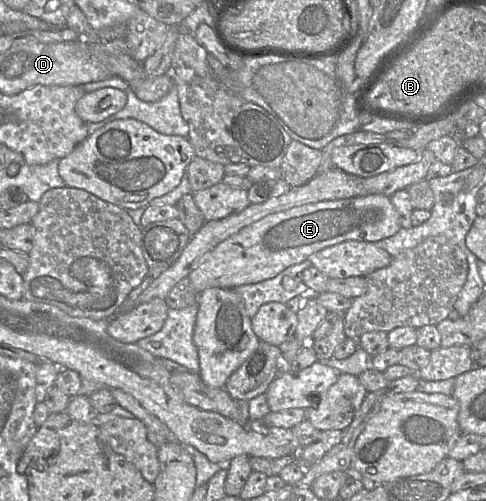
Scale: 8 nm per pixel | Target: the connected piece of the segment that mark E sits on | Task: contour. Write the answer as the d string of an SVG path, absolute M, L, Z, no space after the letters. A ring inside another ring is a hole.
M369 194L305 204L270 214L219 243L201 260L196 269L188 275L188 278L197 294L212 287L234 289L241 285L254 284L274 278L289 266L303 262L311 254L326 247L347 240L374 243L395 235L400 228L402 227L398 212L392 204L390 197L382 194Z

